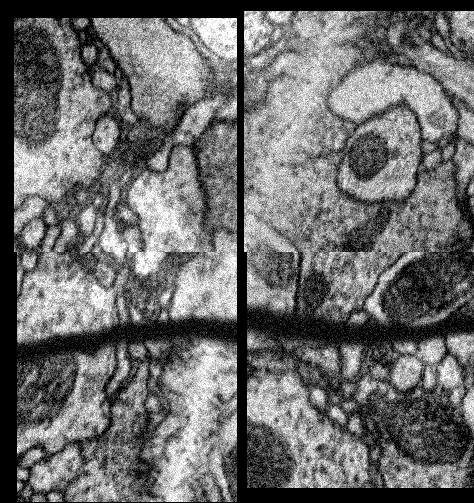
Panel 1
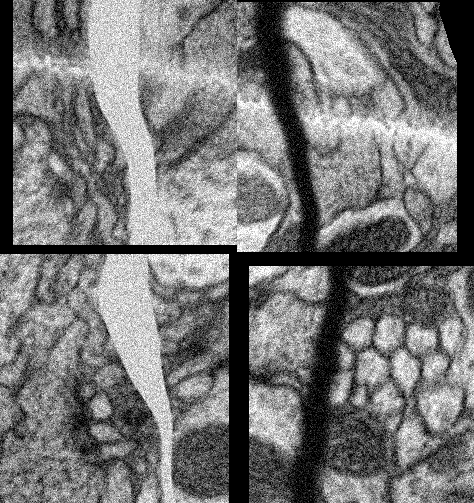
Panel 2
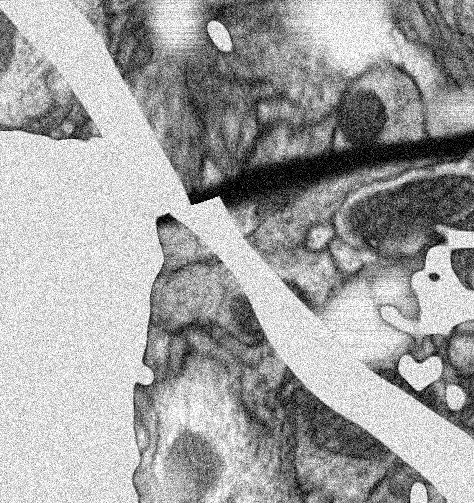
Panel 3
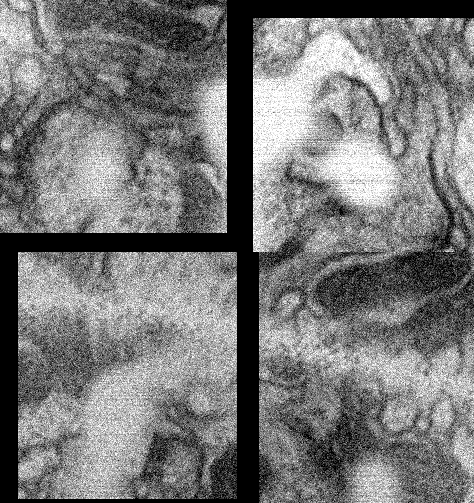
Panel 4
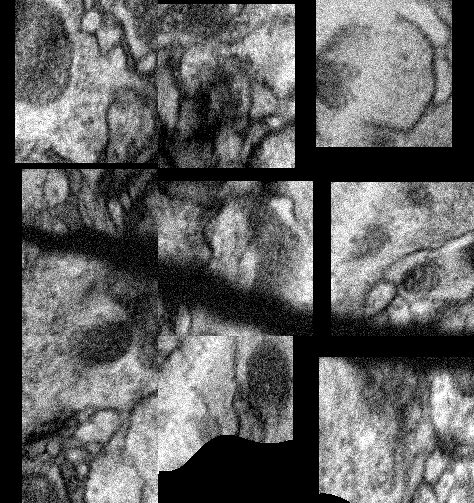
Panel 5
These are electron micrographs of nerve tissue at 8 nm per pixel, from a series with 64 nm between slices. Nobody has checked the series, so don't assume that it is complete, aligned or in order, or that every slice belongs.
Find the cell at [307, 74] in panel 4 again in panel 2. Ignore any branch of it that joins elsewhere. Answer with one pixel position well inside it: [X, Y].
[346, 64]

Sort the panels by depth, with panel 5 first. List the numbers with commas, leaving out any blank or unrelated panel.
5, 4, 3, 1, 2

